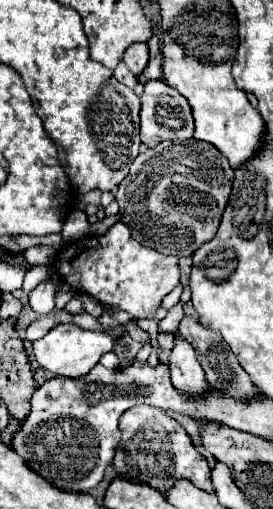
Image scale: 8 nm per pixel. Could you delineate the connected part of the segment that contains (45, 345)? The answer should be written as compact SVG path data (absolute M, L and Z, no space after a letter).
M56 325L42 339L36 339L32 343L34 357L40 363L40 367L44 367L46 371L50 371L54 375L62 375L62 377L86 375L104 353L112 351L112 345L114 343L112 343L108 333L88 331L88 329L82 329L78 325Z

